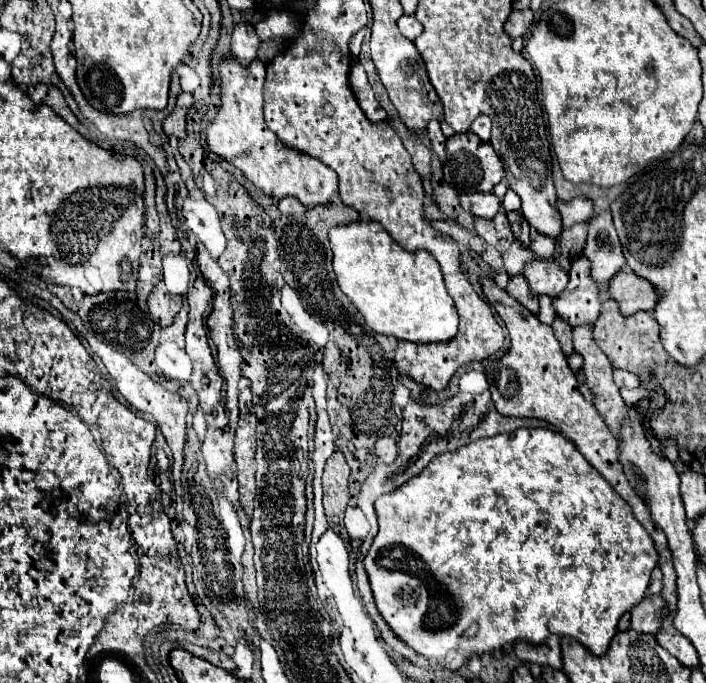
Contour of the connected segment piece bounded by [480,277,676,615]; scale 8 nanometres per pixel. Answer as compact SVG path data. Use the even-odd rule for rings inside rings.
M484 277L484 279L480 279L480 283L482 283L484 297L494 307L494 311L500 315L500 319L504 321L504 325L510 333L510 349L500 357L490 359L484 367L484 373L486 373L486 379L490 385L490 393L492 393L492 401L494 401L498 413L506 415L506 417L536 417L536 419L544 419L550 425L554 425L566 439L570 439L576 445L576 449L586 457L586 461L596 471L600 471L600 475L614 487L614 491L630 503L634 517L648 529L648 533L656 541L656 549L660 551L660 569L664 573L664 579L662 579L664 589L660 595L668 603L668 613L674 615L674 611L676 611L676 575L674 575L674 567L672 567L672 553L668 549L664 533L652 523L648 505L632 491L632 487L618 463L618 453L616 453L618 439L608 431L608 427L602 421L596 407L580 395L576 375L574 375L574 371L570 371L570 367L566 363L566 355L562 353L560 343L556 341L556 337L552 333L552 327L540 323L534 313L530 313L516 299L512 299L512 295L508 295L504 289L500 289L492 279Z

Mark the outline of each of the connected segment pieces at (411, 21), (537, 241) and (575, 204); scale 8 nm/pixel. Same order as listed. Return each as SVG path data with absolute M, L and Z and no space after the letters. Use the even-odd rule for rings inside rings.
M402 15L398 19L398 27L400 27L400 33L410 41L414 41L422 33L422 23L414 15Z
M538 231L532 233L532 245L530 249L540 255L540 257L546 257L546 259L552 259L554 255L554 239L552 237L544 237L544 235L538 235Z
M576 197L572 201L566 201L564 207L558 209L562 215L562 227L568 229L574 223L584 223L594 215L594 201L586 197Z

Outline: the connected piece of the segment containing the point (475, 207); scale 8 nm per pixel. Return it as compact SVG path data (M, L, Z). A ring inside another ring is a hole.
M494 191L490 193L464 193L460 195L460 203L466 211L478 217L492 217L500 211L500 197L496 197Z

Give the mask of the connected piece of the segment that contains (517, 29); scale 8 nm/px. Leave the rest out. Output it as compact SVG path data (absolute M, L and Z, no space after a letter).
M526 9L526 11L512 11L510 17L506 19L506 25L504 25L508 37L512 40L524 37L528 27L530 27L530 23L532 23L532 19L534 19L534 13L530 9Z

